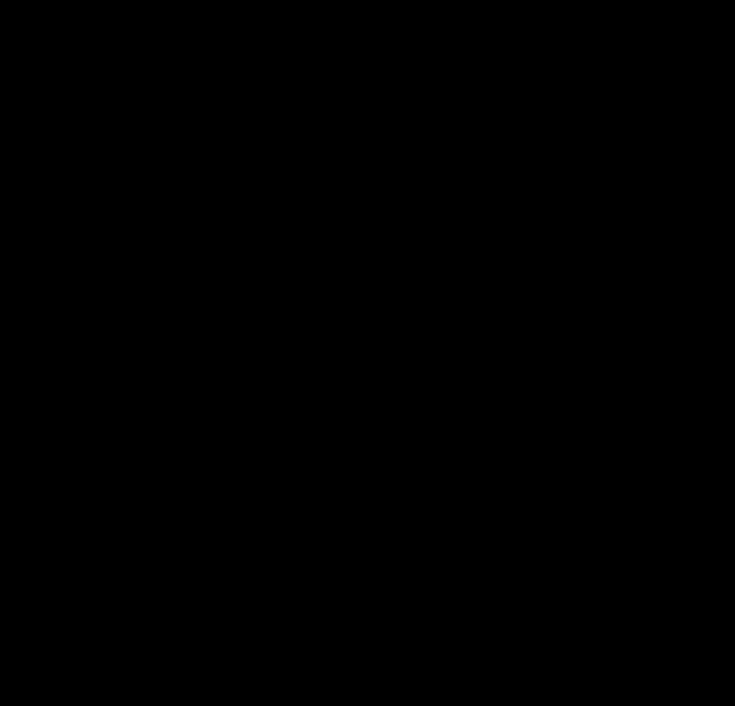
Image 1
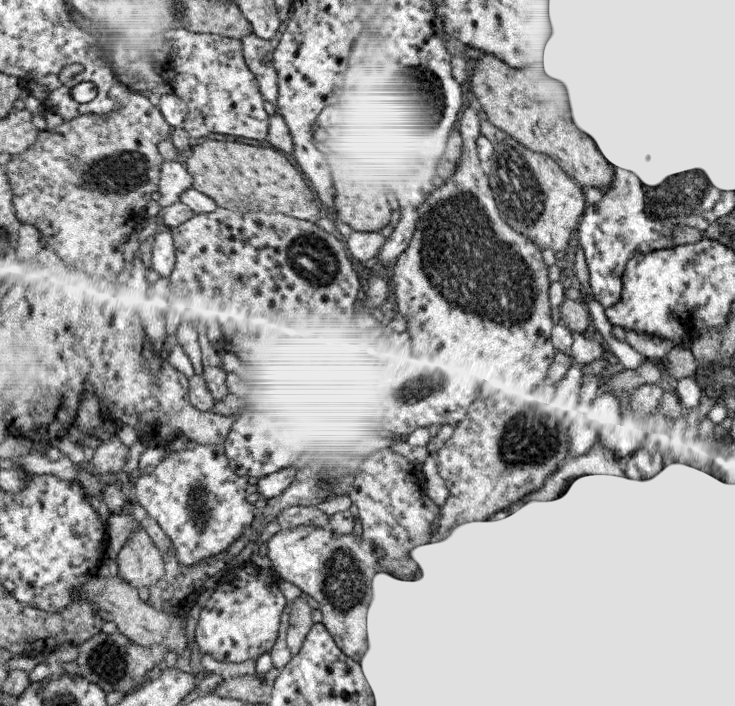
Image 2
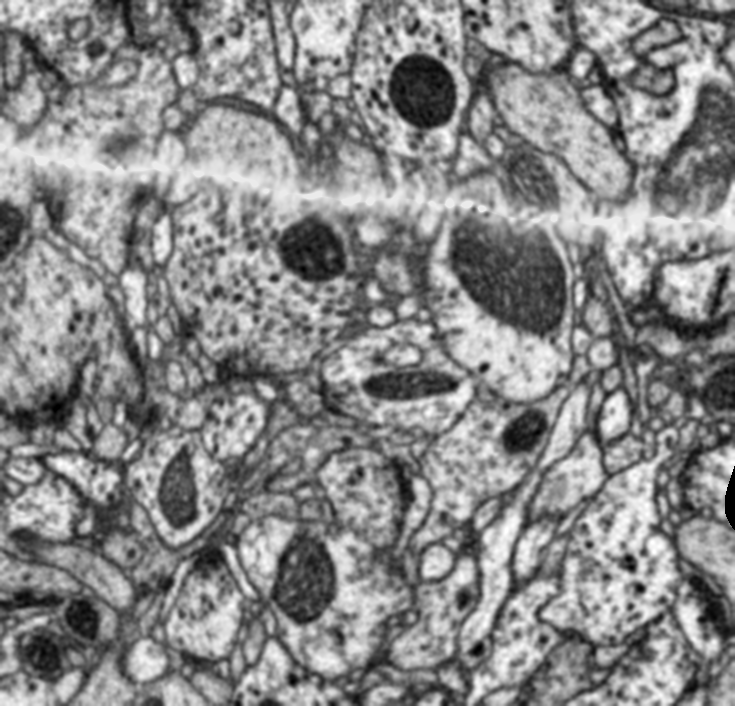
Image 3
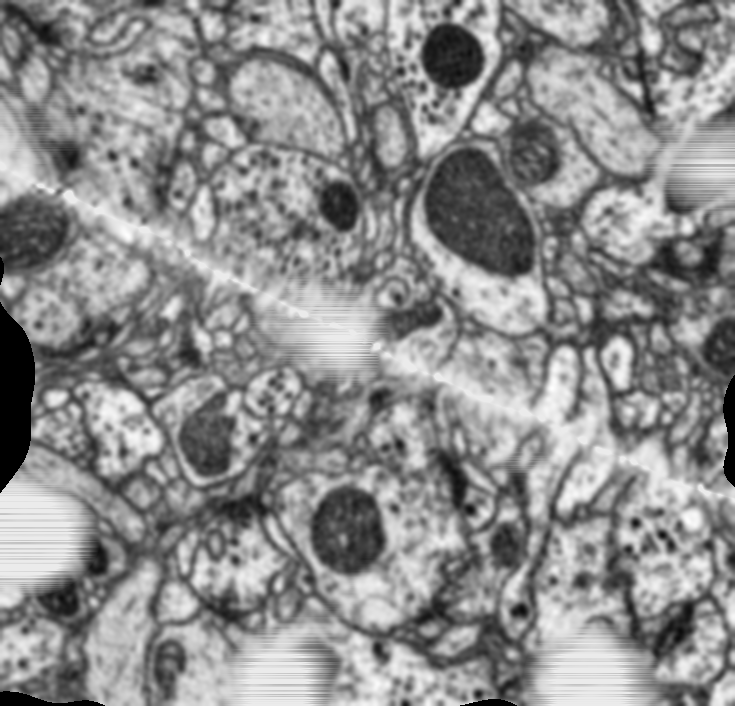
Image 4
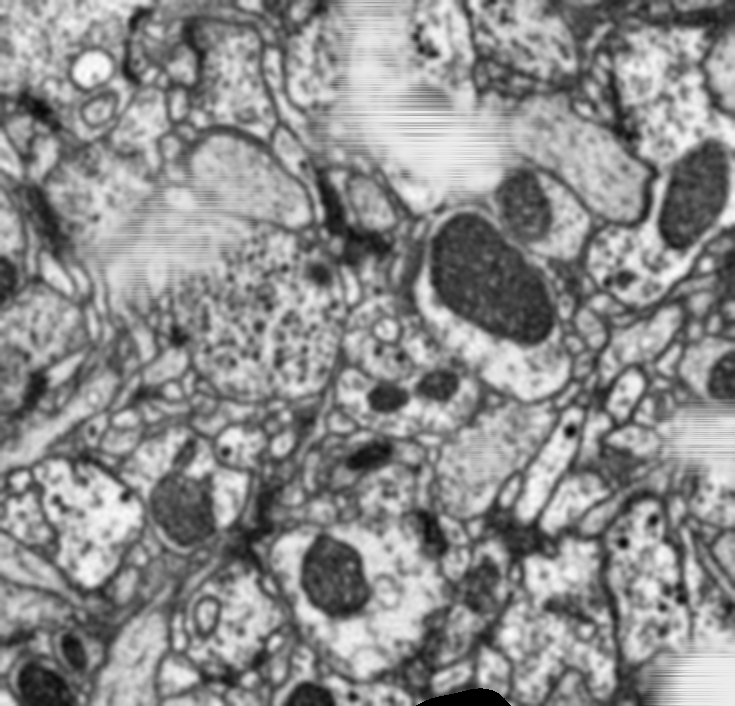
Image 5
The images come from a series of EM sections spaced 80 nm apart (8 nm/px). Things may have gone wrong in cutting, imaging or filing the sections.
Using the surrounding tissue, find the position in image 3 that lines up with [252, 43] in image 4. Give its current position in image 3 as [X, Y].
[215, 88]

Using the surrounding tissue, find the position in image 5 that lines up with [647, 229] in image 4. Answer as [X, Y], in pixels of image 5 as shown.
[649, 266]

